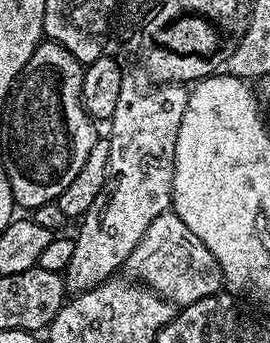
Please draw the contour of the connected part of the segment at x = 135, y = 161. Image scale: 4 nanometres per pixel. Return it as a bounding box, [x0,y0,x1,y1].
[63,76,189,295]

